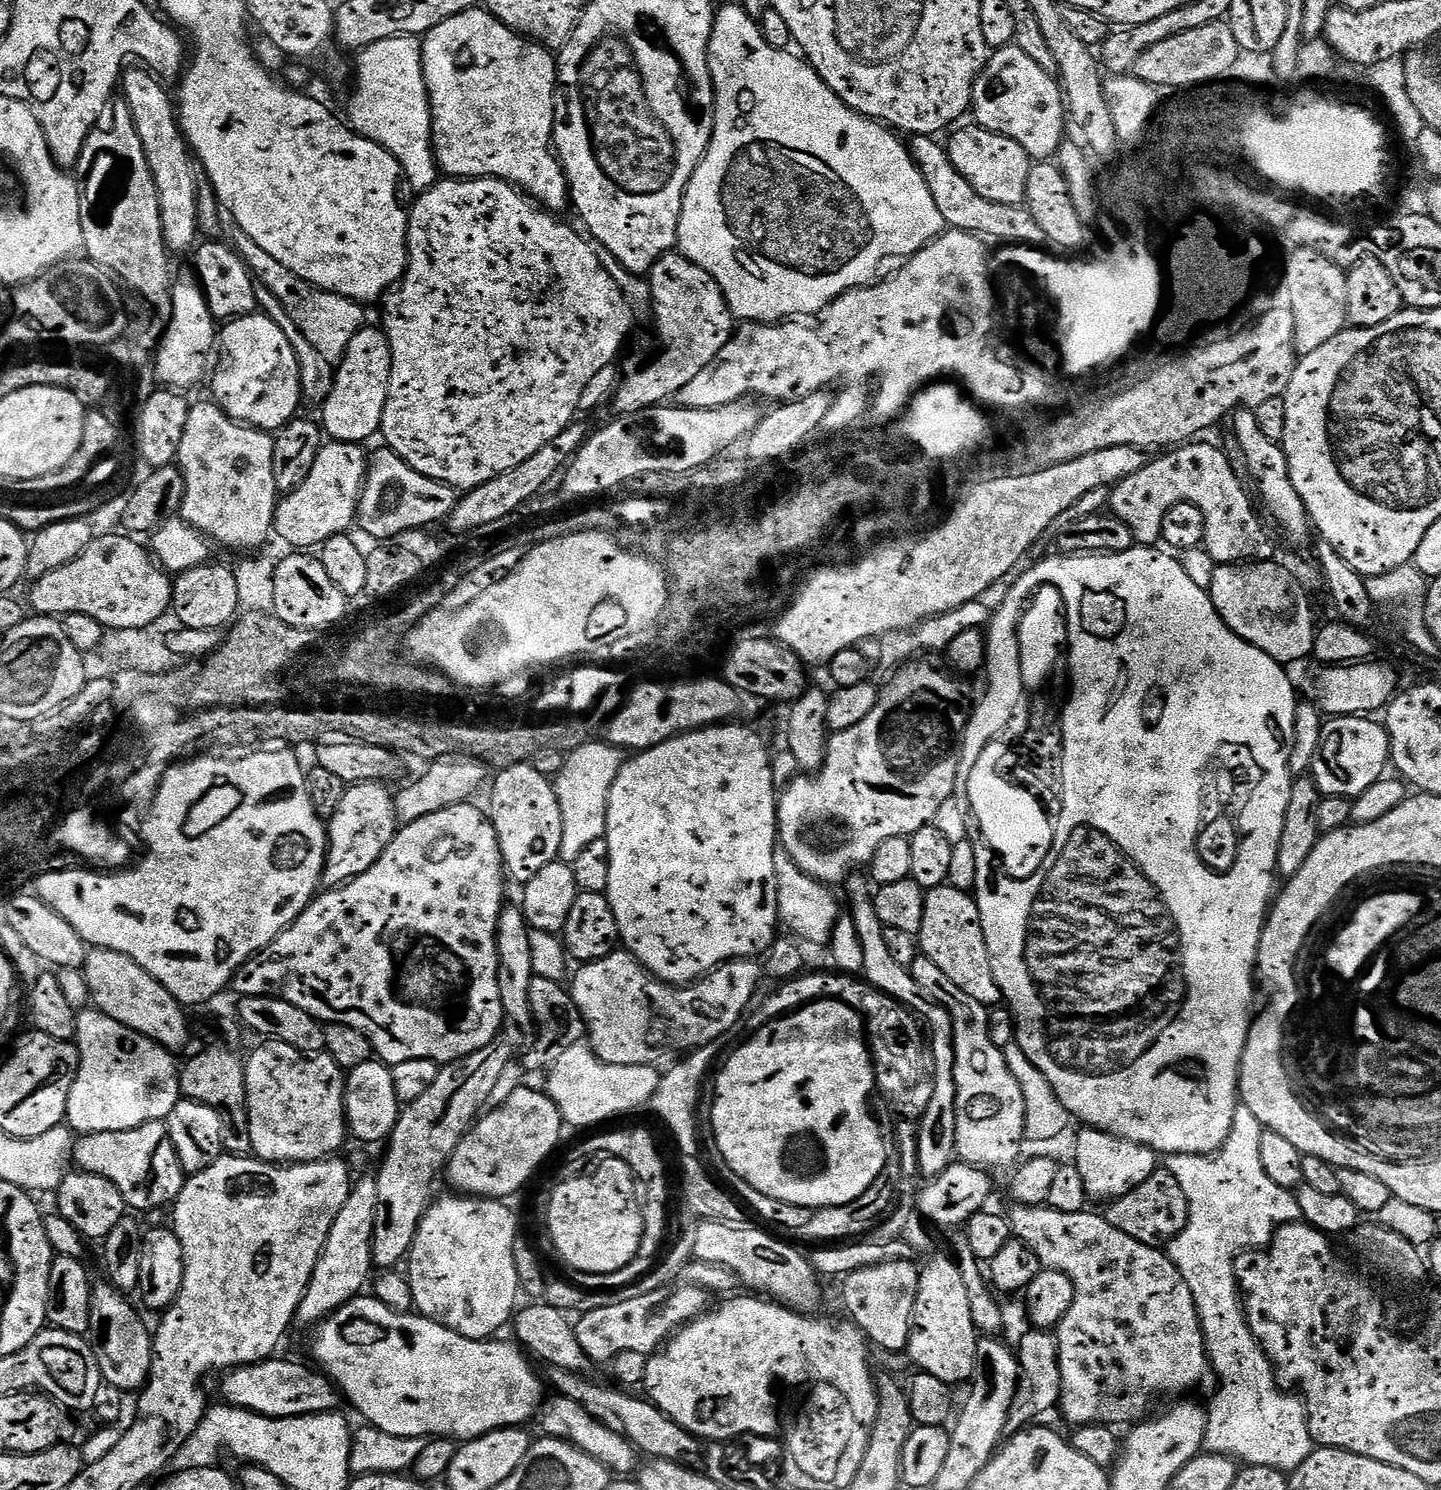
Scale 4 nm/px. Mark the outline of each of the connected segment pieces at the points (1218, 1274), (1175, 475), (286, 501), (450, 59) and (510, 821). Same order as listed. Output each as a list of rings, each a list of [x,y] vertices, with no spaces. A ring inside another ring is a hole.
[[[1240,1106],[1237,1107],[1232,1129],[1220,1151],[1213,1152],[1210,1156],[1174,1154],[1163,1157],[1163,1167],[1174,1174],[1174,1178],[1178,1178],[1178,1186],[1182,1186],[1182,1194],[1186,1194],[1188,1199],[1188,1224],[1182,1234],[1168,1243],[1166,1251],[1186,1286],[1190,1286],[1190,1294],[1194,1294],[1194,1306],[1204,1335],[1204,1349],[1208,1352],[1211,1371],[1214,1376],[1216,1372],[1216,1380],[1220,1383],[1212,1405],[1207,1405],[1206,1408],[1208,1425],[1204,1435],[1204,1448],[1219,1456],[1231,1456],[1244,1466],[1270,1466],[1291,1474],[1306,1462],[1306,1458],[1310,1458],[1314,1450],[1312,1431],[1308,1428],[1308,1409],[1299,1395],[1291,1396],[1290,1393],[1283,1392],[1288,1390],[1282,1387],[1268,1356],[1261,1350],[1260,1343],[1248,1328],[1240,1286],[1236,1283],[1235,1259],[1241,1252],[1266,1247],[1277,1228],[1297,1223],[1301,1219],[1295,1195],[1289,1189],[1274,1186],[1274,1182],[1266,1178],[1266,1170],[1262,1170],[1258,1146],[1265,1130],[1250,1109]]]
[[[1189,442],[1183,446],[1177,446],[1165,451],[1157,460],[1149,459],[1138,470],[1138,474],[1130,474],[1130,478],[1118,481],[1110,492],[1110,512],[1117,520],[1126,522],[1130,526],[1133,541],[1140,546],[1152,546],[1160,540],[1162,530],[1162,518],[1166,518],[1166,510],[1170,506],[1179,504],[1196,504],[1198,510],[1208,523],[1208,535],[1206,547],[1210,558],[1214,558],[1217,565],[1238,564],[1241,562],[1268,562],[1273,559],[1272,540],[1264,533],[1256,512],[1252,509],[1252,500],[1248,497],[1246,489],[1240,485],[1241,477],[1232,468],[1228,461],[1228,454],[1223,447],[1212,444],[1200,444],[1201,442]]]
[[[325,443],[318,458],[314,458],[314,470],[310,470],[306,482],[277,503],[275,535],[293,544],[291,547],[296,550],[312,550],[331,536],[345,535],[348,527],[353,527],[364,476],[368,473],[370,456],[364,450],[358,444]]]
[[[477,6],[466,10],[462,14],[454,14],[454,18],[446,18],[446,22],[438,22],[438,26],[434,26],[434,30],[430,30],[427,34],[422,37],[422,43],[420,45],[422,50],[422,66],[424,67],[424,81],[426,82],[426,90],[428,91],[428,105],[432,111],[432,150],[436,153],[436,166],[437,169],[445,177],[448,178],[467,178],[470,180],[479,180],[481,178],[491,178],[494,180],[507,180],[510,184],[515,184],[521,192],[532,197],[536,203],[541,204],[543,208],[548,209],[553,214],[563,213],[563,208],[566,209],[570,204],[570,193],[568,191],[568,180],[564,177],[564,167],[561,166],[559,159],[554,151],[554,145],[552,143],[552,128],[556,125],[556,106],[558,103],[558,85],[556,83],[556,62],[557,57],[553,55],[549,49],[545,48],[544,45],[536,43],[535,40],[528,39],[527,36],[520,35],[519,32],[510,30],[502,22],[498,22],[498,18],[494,18],[487,12],[483,7]]]
[[[527,763],[499,769],[495,773],[496,781],[492,784],[490,819],[500,843],[500,853],[507,875],[511,879],[513,876],[520,886],[528,884],[530,878],[534,878],[534,874],[539,874],[543,868],[553,864],[559,857],[562,846],[562,814],[558,810],[558,798],[553,781],[549,777],[547,780],[538,769],[532,767],[531,763]]]

